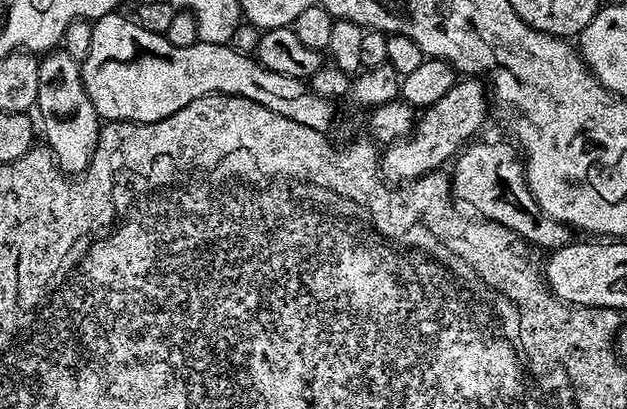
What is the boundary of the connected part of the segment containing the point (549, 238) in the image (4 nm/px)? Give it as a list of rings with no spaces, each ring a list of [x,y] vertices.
[[[472,141],[454,159],[455,175],[451,178],[451,186],[455,189],[456,196],[461,201],[468,202],[479,213],[476,215],[480,219],[509,228],[532,247],[540,246],[544,252],[550,252],[570,244],[573,240],[572,227],[553,220],[553,216],[546,214],[531,195],[531,190],[527,187],[525,166],[516,147],[511,147],[507,142],[479,141]]]

